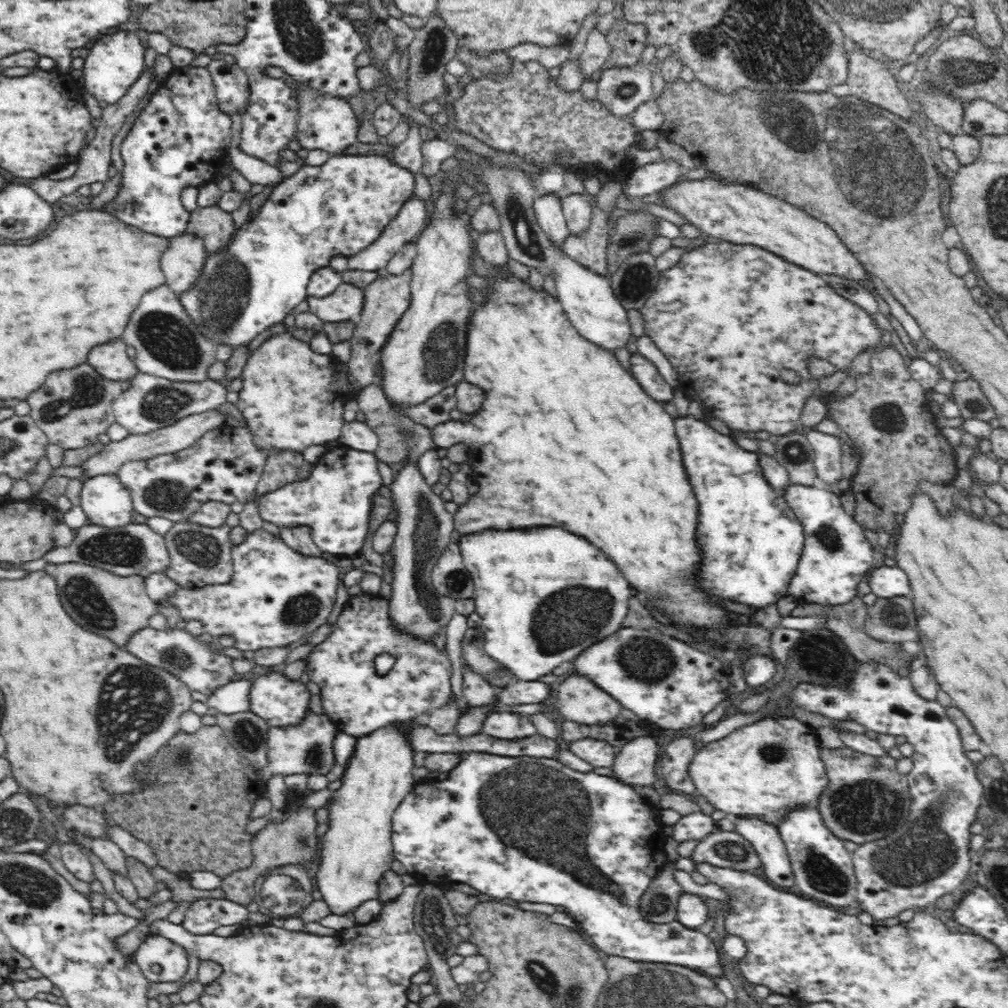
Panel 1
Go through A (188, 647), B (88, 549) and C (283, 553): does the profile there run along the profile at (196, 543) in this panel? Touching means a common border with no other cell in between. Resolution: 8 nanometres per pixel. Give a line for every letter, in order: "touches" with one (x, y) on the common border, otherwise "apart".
A: apart
B: touches (168, 553)
C: touches (216, 583)

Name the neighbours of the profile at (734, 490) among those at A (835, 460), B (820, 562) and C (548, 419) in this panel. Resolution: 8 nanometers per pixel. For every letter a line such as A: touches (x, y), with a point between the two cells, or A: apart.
A: apart
B: touches (803, 542)
C: touches (686, 471)

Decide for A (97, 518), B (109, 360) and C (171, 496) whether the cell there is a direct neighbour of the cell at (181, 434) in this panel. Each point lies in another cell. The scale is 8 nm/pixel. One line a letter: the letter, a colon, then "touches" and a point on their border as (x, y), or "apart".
A: touches (99, 473)
B: apart
C: touches (164, 453)

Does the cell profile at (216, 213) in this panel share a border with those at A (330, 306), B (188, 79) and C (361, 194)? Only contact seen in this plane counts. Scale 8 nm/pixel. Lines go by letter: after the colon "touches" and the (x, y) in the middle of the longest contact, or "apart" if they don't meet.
A: apart
B: touches (187, 221)
C: touches (225, 245)

